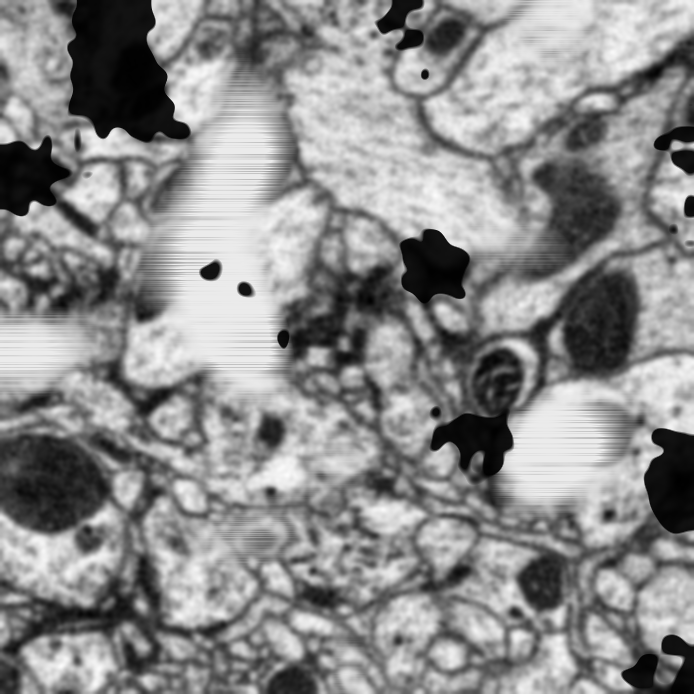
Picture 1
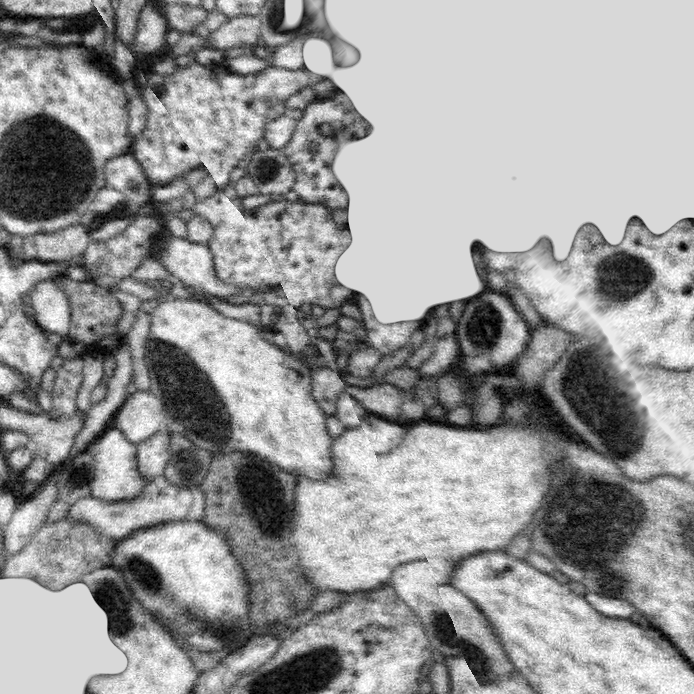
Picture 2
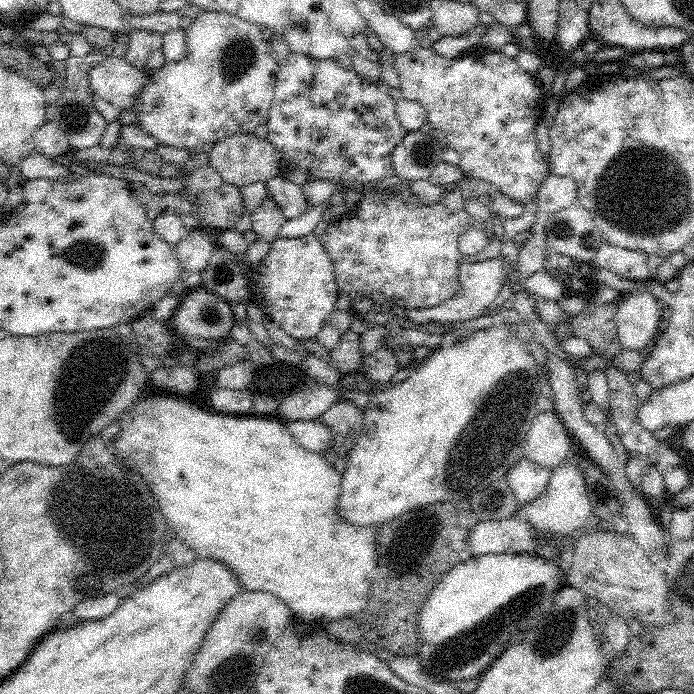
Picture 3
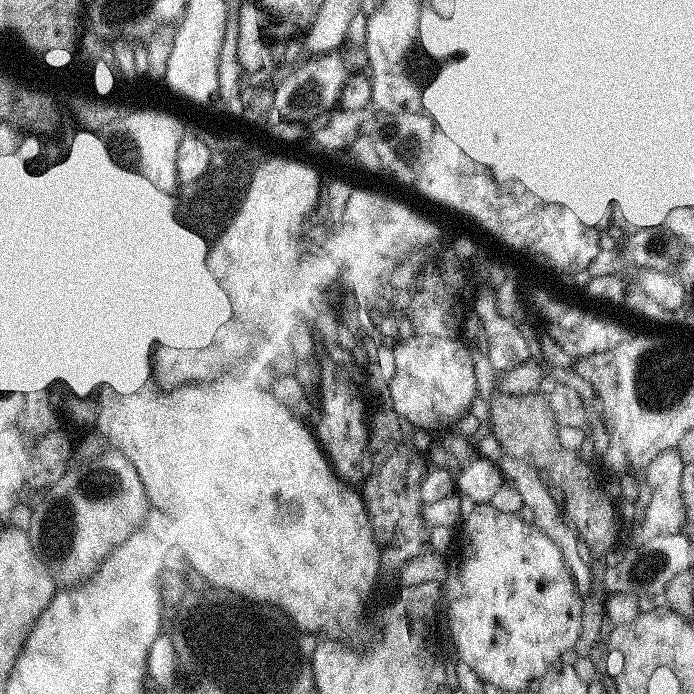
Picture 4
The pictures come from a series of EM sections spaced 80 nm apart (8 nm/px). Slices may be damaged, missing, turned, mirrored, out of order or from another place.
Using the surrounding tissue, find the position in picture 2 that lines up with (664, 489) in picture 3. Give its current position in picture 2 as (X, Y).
(27, 467)

